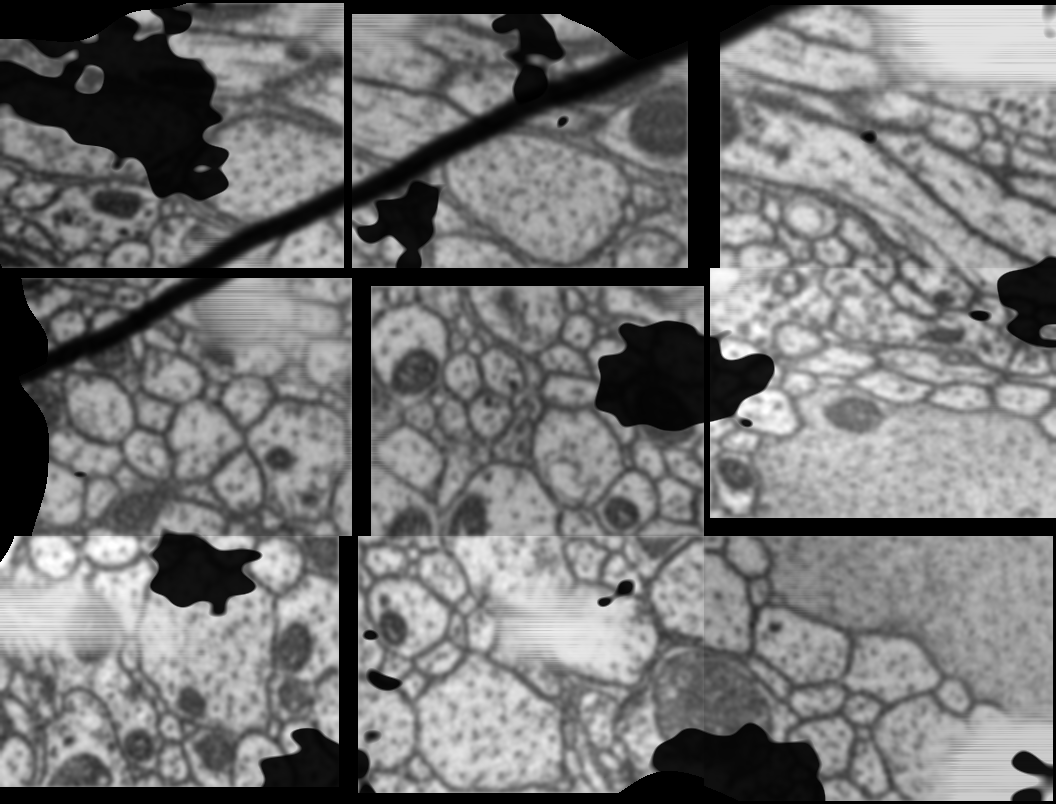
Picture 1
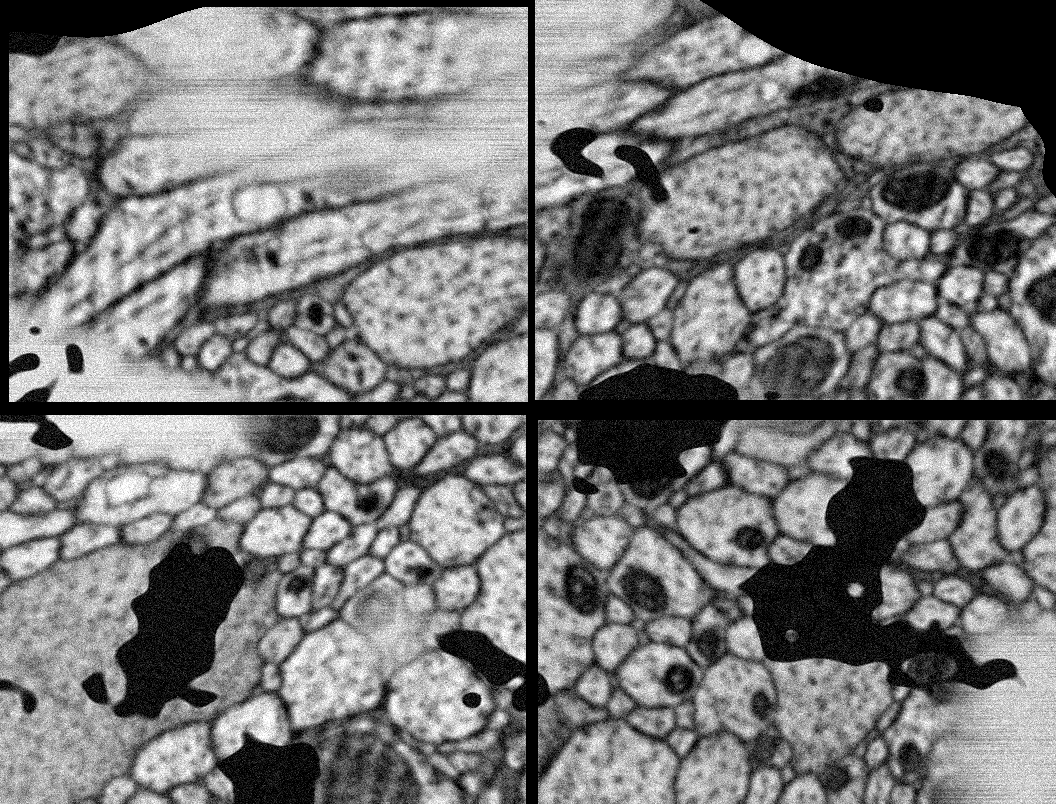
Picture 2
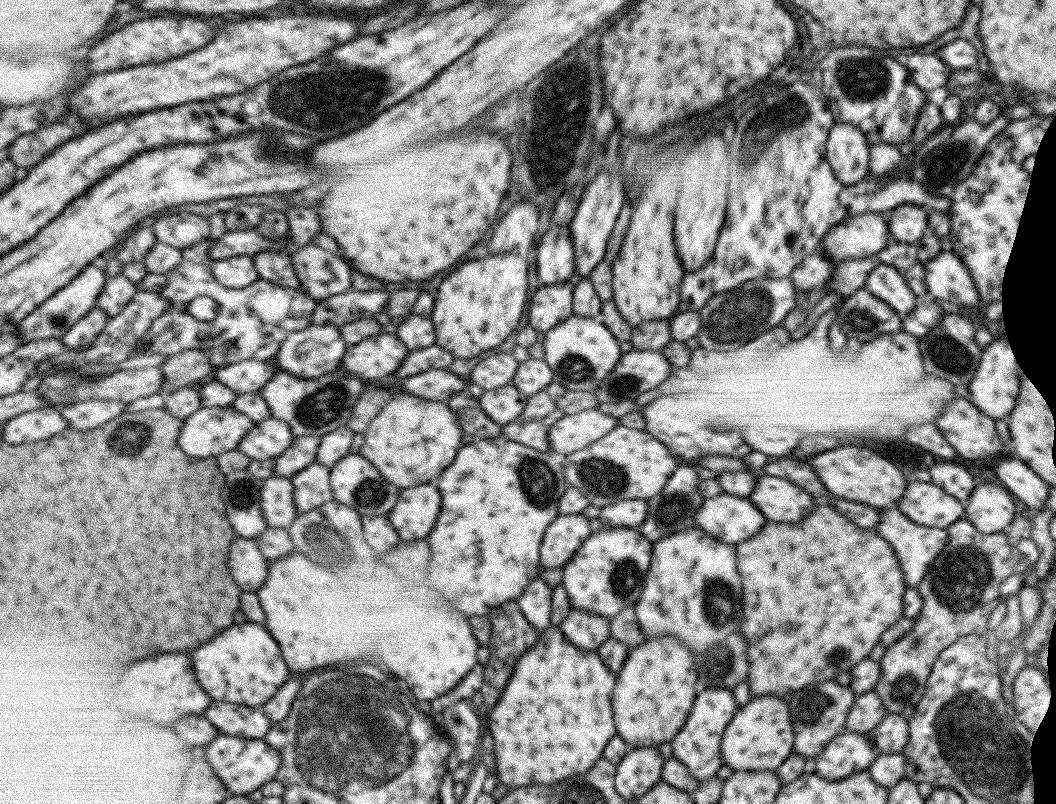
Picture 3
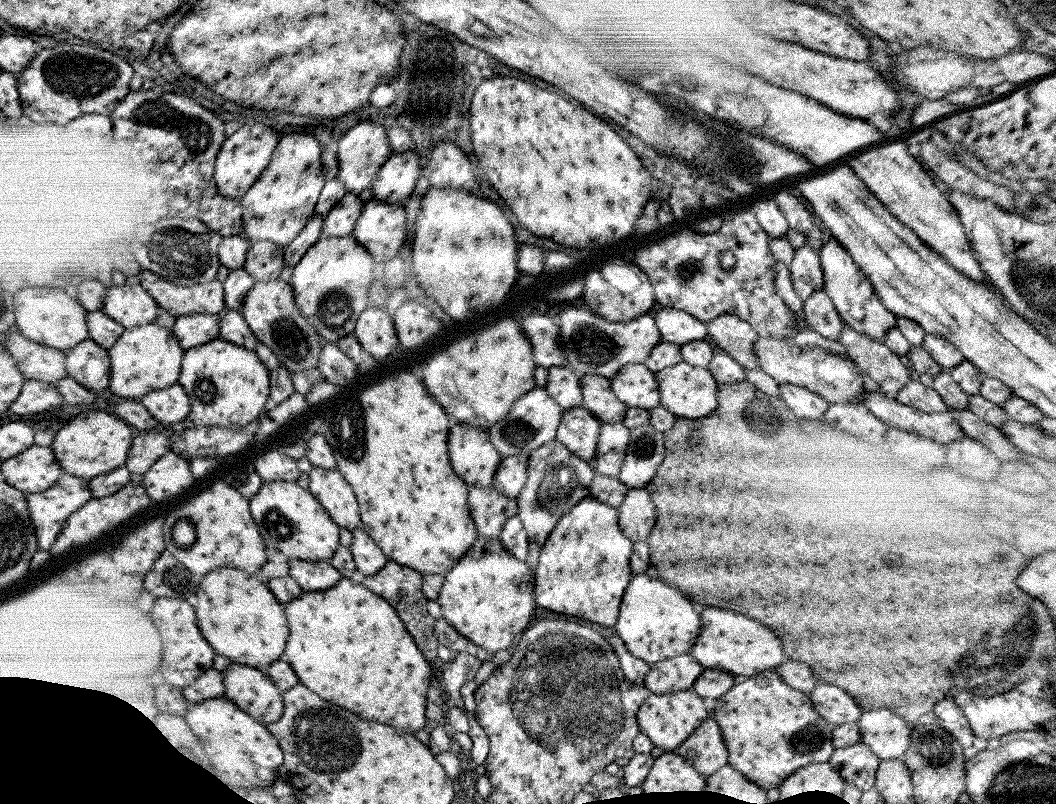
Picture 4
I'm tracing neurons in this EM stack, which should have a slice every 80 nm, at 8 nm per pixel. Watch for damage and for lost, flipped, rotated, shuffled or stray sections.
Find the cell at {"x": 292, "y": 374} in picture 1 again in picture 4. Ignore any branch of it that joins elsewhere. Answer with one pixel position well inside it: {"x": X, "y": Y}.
{"x": 232, "y": 328}

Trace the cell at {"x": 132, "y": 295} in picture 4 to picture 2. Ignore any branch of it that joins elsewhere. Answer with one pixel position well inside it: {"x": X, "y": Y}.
{"x": 841, "y": 455}

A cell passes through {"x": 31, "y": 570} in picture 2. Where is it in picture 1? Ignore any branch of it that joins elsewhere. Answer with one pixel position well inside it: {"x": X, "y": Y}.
{"x": 1026, "y": 400}

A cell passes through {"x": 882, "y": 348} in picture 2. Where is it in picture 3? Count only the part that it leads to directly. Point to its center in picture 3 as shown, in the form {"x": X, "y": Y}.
{"x": 847, "y": 279}

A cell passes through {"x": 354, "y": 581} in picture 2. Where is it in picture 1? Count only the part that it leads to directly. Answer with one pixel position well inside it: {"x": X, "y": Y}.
{"x": 674, "y": 501}

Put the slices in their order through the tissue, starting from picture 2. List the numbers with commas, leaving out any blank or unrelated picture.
2, 4, 3, 1

